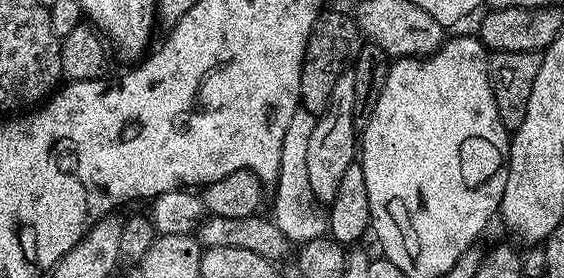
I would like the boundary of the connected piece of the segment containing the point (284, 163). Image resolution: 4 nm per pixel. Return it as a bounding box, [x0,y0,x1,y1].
[271,108,326,244]

